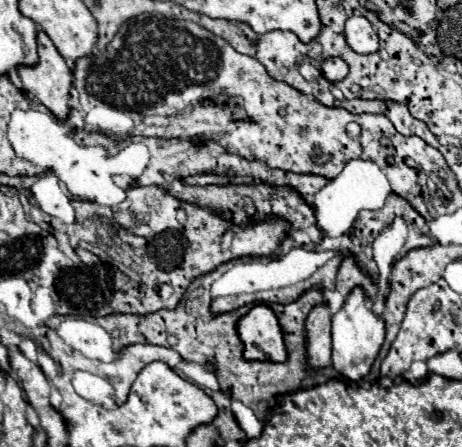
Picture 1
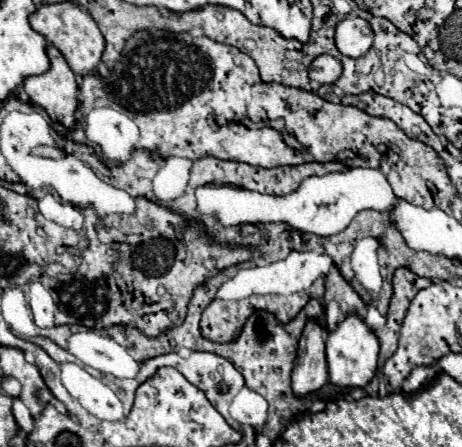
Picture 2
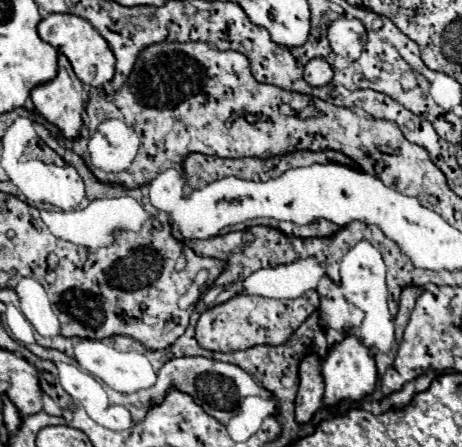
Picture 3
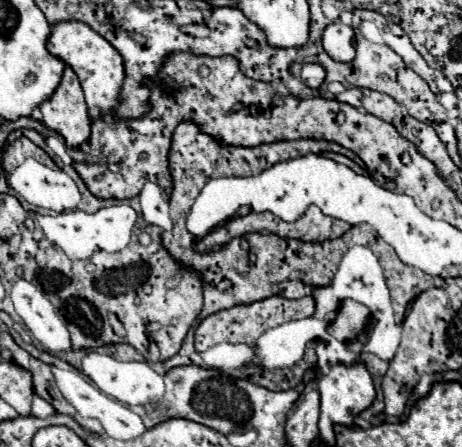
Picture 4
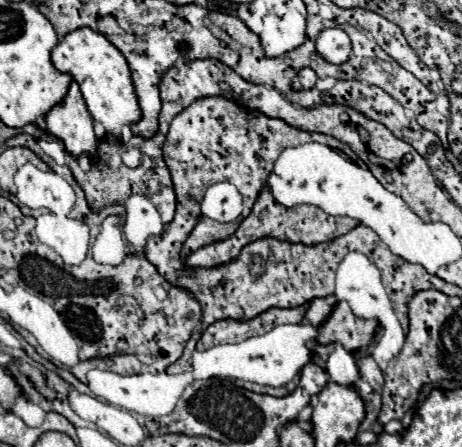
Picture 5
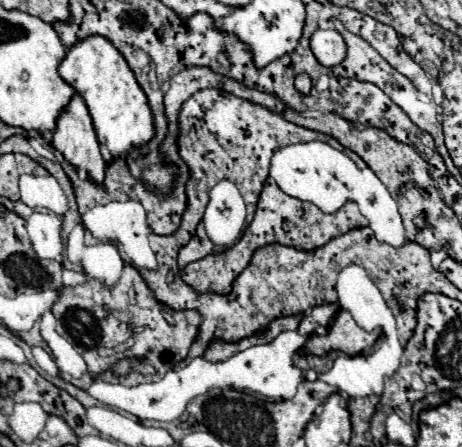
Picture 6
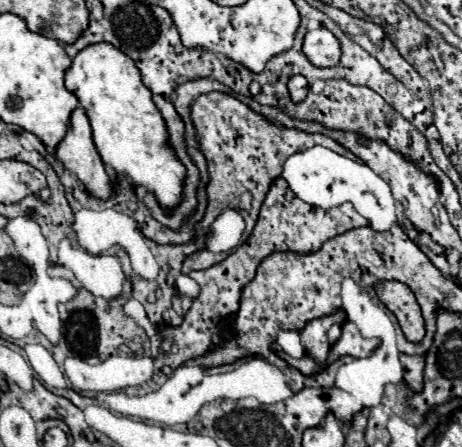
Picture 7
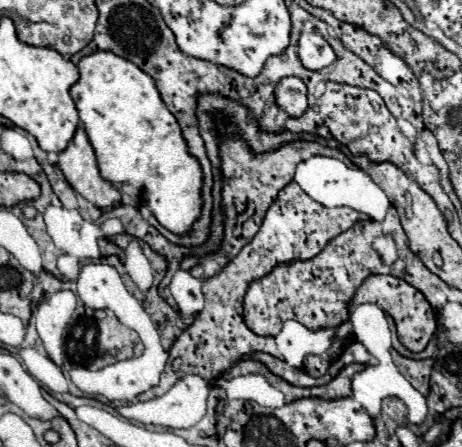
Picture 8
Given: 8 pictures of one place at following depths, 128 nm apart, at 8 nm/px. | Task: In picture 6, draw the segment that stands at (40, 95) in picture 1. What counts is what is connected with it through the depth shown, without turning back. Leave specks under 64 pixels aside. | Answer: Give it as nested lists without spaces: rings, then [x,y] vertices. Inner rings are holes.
[[[74,94],[68,108],[60,114],[58,124],[56,124],[56,132],[52,138],[52,146],[66,158],[66,162],[70,162],[78,170],[84,170],[90,176],[90,180],[94,180],[96,184],[104,182],[106,162],[100,156],[100,144],[98,144],[96,132],[92,128],[92,118],[88,116],[88,108],[86,108],[84,100],[80,100],[78,94]]]

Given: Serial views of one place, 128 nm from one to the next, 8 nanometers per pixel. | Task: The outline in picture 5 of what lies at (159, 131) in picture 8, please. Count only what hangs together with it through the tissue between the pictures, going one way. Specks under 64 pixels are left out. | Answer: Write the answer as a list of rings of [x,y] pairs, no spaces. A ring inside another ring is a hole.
[[[90,28],[70,32],[68,36],[60,38],[58,46],[52,50],[52,62],[60,72],[70,74],[78,82],[92,118],[100,122],[110,136],[120,140],[122,126],[132,126],[142,118],[128,62],[104,34]]]

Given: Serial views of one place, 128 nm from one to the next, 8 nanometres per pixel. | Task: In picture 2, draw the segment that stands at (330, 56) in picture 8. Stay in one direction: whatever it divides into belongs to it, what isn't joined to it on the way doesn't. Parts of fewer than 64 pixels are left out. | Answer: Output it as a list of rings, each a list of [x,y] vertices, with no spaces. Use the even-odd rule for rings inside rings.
[[[346,16],[342,22],[336,26],[336,48],[350,58],[360,58],[368,48],[372,48],[374,32],[370,24],[364,18],[358,16]]]

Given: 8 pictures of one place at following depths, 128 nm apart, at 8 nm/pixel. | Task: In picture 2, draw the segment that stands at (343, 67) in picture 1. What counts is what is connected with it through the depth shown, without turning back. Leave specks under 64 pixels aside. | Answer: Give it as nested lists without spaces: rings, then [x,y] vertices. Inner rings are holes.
[[[328,54],[318,56],[308,68],[310,80],[316,80],[320,84],[334,84],[340,78],[340,74],[342,74],[340,62]]]

